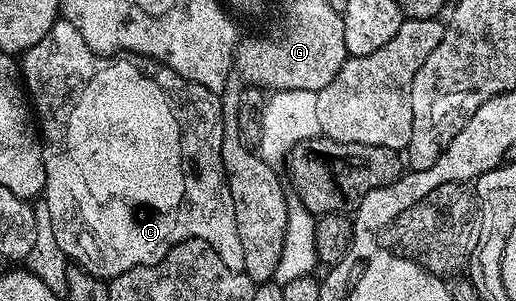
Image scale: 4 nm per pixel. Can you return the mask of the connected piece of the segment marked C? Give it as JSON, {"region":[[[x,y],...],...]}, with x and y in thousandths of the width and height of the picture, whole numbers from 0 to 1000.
{"region":[[[116,60],[64,150],[41,183],[41,249],[48,266],[48,299],[64,346],[74,419],[79,425],[83,478],[83,545],[87,548],[87,664],[95,688],[103,741],[105,784],[118,814],[128,864],[155,887],[188,927],[213,934],[234,907],[260,887],[279,887],[291,874],[308,874],[345,807],[360,794],[397,801],[444,880],[444,894],[471,900],[475,841],[467,831],[467,784],[459,774],[459,721],[452,708],[452,641],[444,641],[444,615],[436,588],[436,561],[428,535],[428,468],[432,465],[432,346],[426,319],[415,302],[397,296],[374,269],[345,249],[304,196],[289,196],[283,183],[192,183],[172,150],[165,150],[165,123],[157,123],[151,96],[132,63]]]}

